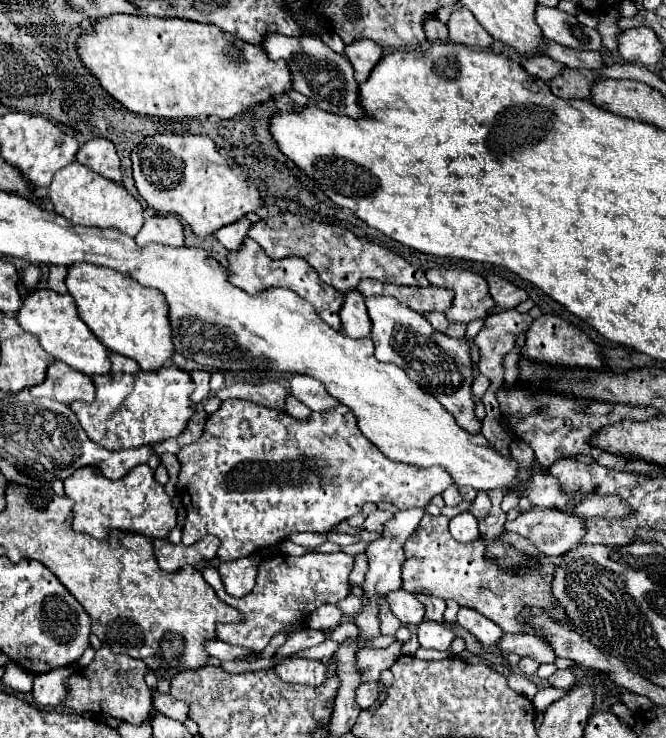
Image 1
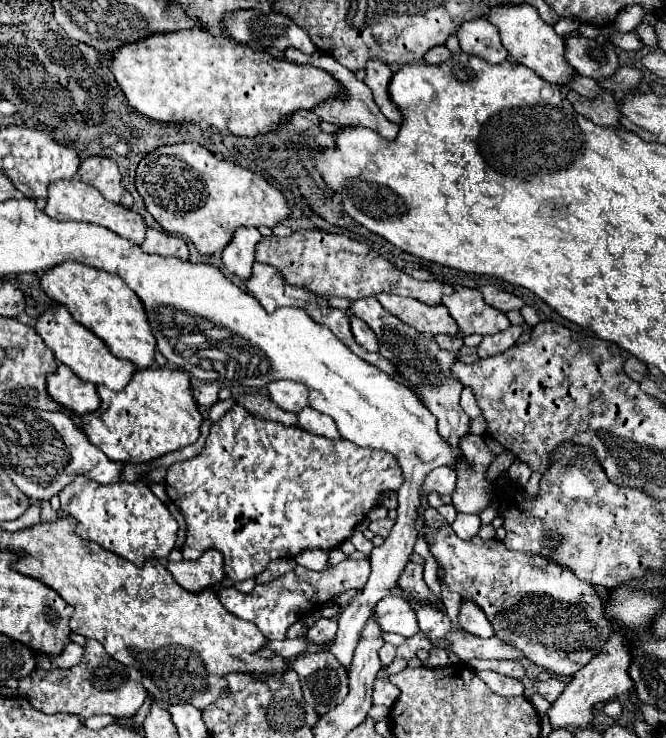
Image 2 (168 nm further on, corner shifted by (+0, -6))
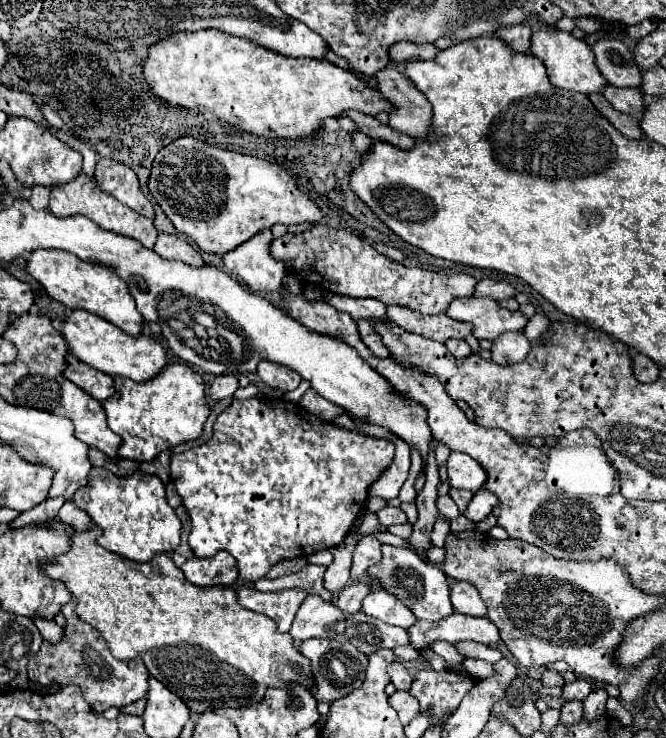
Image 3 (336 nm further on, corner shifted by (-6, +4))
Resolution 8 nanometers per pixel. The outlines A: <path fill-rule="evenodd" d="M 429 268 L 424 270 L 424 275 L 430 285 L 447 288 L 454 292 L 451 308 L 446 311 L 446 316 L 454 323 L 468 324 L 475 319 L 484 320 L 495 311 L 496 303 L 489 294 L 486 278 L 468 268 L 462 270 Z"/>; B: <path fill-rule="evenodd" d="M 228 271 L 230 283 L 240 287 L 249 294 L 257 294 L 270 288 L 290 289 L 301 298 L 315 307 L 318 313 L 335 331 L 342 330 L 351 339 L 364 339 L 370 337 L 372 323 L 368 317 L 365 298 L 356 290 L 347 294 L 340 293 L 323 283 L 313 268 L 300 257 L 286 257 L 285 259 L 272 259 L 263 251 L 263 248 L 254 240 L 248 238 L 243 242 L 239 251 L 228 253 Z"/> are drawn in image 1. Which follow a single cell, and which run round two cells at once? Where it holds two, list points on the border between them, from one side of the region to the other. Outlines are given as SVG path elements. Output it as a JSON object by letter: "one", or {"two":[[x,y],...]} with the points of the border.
{"A":"one","B":{"two":[[344,294],[338,313],[342,329]]}}

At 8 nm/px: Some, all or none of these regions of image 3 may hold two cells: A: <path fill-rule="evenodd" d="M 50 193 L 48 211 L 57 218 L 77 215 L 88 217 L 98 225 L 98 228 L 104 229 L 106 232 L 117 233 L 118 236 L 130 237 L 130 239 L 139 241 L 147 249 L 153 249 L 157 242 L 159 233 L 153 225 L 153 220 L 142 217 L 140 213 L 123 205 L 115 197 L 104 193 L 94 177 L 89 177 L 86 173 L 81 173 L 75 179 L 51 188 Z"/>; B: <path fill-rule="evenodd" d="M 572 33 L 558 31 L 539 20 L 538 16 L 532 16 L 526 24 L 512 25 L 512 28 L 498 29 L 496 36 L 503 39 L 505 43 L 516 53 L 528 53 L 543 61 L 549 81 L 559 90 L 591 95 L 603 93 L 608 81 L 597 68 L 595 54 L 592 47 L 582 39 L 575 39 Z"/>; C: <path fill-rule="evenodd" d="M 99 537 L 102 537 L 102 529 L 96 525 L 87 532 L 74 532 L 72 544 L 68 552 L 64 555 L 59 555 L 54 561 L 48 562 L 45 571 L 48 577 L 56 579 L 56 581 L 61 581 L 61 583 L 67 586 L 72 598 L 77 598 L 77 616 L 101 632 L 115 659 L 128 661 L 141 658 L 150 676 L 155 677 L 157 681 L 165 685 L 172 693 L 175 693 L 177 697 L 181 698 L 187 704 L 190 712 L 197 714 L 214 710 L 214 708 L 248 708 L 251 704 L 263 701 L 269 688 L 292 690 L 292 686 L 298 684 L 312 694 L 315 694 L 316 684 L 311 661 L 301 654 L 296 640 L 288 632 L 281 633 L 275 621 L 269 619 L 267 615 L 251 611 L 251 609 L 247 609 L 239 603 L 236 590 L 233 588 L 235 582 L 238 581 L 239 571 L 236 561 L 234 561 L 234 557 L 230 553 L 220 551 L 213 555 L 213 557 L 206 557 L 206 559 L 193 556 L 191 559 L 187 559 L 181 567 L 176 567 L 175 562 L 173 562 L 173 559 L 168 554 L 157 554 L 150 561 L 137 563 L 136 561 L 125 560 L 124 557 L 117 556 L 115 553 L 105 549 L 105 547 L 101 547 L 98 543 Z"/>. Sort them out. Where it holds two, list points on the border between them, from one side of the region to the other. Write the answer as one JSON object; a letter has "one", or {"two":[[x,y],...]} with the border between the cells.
{"A":"one","B":{"two":[[527,22],[531,32],[530,51]]},"C":{"two":[[180,567],[184,576],[198,586],[230,585],[232,587]]}}

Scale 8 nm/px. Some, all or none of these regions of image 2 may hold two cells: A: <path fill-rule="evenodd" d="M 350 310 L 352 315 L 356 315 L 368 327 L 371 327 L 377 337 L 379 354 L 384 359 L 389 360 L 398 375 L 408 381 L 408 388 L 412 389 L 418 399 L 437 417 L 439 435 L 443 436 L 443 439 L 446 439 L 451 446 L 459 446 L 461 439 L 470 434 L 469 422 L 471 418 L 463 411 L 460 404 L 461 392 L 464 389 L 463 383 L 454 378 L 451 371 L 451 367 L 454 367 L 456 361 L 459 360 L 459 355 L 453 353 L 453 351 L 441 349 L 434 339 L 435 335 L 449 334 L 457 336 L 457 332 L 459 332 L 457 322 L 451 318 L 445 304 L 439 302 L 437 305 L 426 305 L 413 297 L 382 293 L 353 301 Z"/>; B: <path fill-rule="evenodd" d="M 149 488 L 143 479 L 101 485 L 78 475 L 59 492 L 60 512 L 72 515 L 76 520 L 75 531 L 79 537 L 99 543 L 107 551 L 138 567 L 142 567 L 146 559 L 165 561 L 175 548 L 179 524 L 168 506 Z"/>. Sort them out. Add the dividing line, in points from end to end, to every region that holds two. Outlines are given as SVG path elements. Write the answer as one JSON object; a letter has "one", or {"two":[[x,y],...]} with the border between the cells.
{"A":{"two":[[374,295],[392,314],[411,324],[420,332],[426,332],[433,336]]},"B":"one"}

